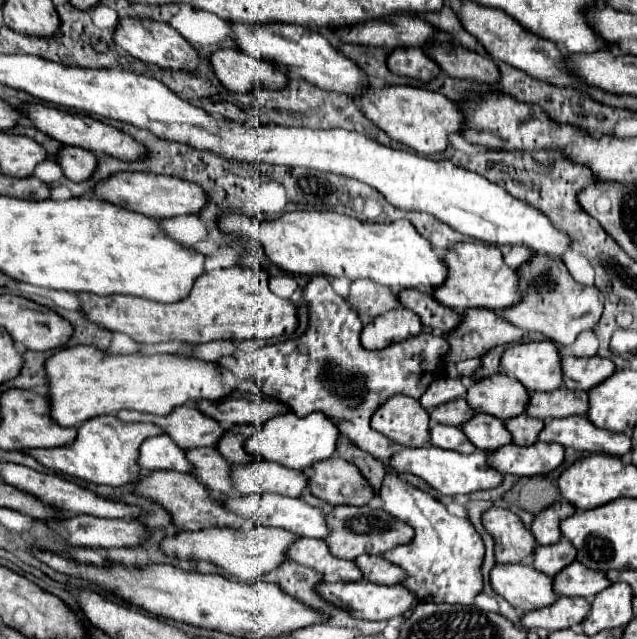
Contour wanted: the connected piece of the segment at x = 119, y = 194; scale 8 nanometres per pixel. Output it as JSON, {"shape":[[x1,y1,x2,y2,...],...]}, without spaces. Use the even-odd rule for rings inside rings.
{"shape":[[118,173,118,175,98,183,94,193,98,193,104,201,122,205,126,209,132,209,132,211,142,213,152,219,198,215,208,203,208,195,200,185,184,181,184,179,176,179,176,177,168,177,168,175,152,175,152,173]]}

